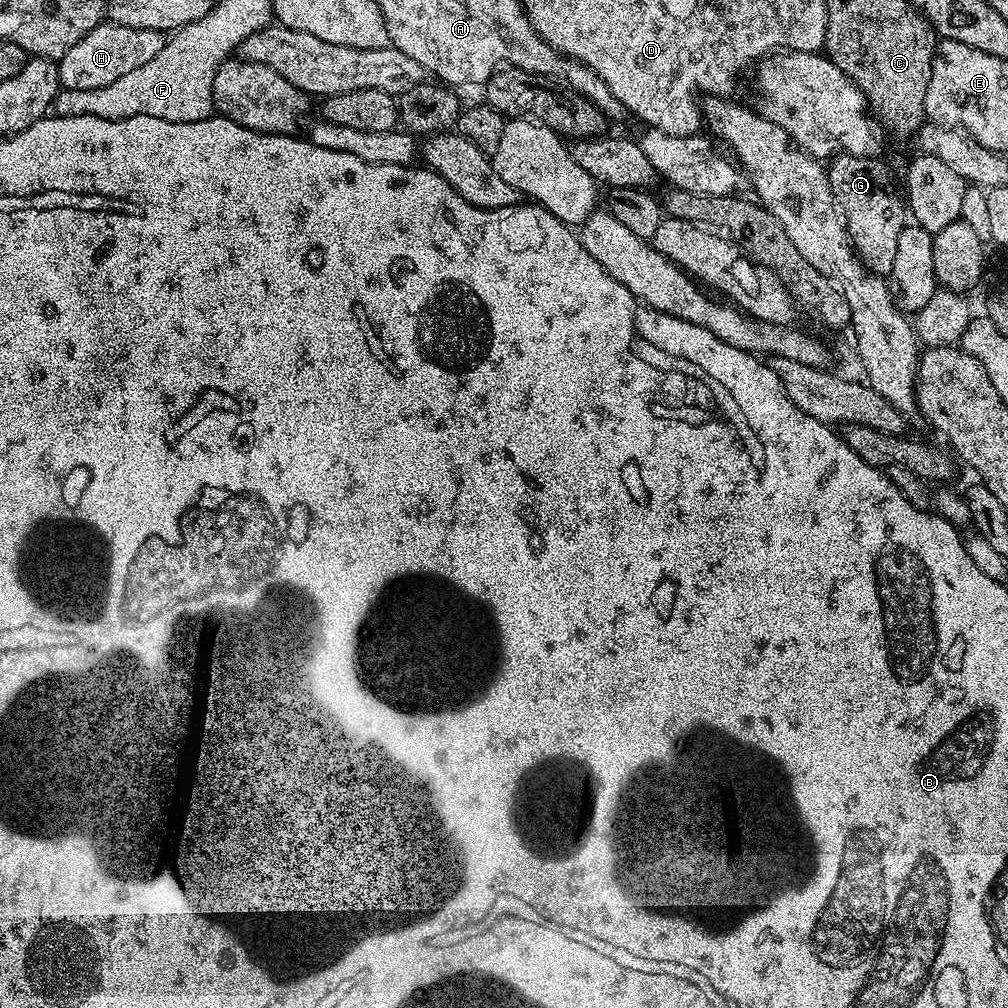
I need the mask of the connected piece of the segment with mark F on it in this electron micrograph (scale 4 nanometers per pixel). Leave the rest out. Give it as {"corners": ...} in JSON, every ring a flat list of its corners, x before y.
{"corners":[[273,15,266,16,210,16,198,18,198,22,190,22,190,26,179,28,165,39,162,50,158,50,155,58,150,58,146,66,138,66,130,70,130,74,118,78,118,82,110,82,110,86,102,86,98,90,70,90,65,88,56,96,51,111,57,116,93,116,107,120,125,120,135,116,162,118,166,122,198,122,213,115,212,83,217,68,239,49,240,43,250,34,261,32,273,23]]}

